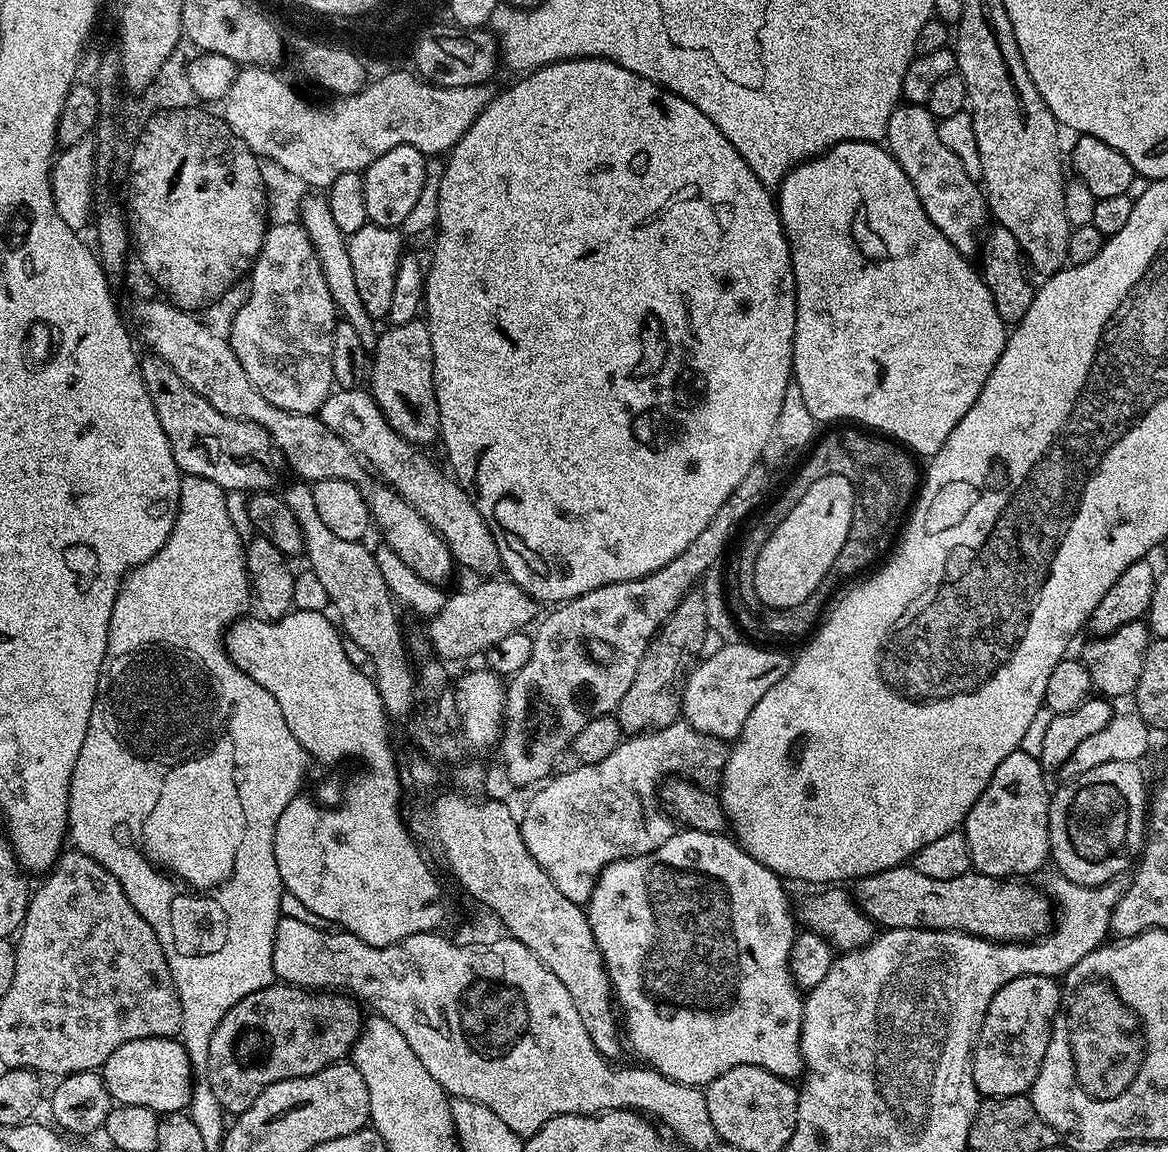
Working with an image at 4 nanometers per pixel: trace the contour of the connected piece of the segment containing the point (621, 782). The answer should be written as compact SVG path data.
M683 718L665 728L653 728L650 732L629 735L617 746L614 754L610 754L610 758L602 758L602 762L593 764L577 763L576 768L569 772L564 772L561 776L553 775L547 782L541 783L533 791L537 792L529 798L524 816L522 812L519 817L522 842L526 844L530 858L534 858L534 862L542 866L542 870L546 870L554 886L558 886L558 890L562 890L562 894L566 894L570 902L587 905L596 880L607 864L629 856L644 856L656 848L658 837L652 833L652 828L644 817L644 804L640 801L640 792L636 787L654 779L656 775L668 776L671 772L678 772L674 774L687 778L702 789L711 789L720 783L729 751L729 745L725 741L694 730Z

